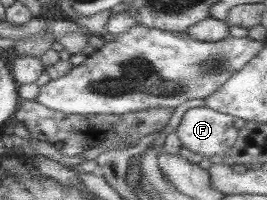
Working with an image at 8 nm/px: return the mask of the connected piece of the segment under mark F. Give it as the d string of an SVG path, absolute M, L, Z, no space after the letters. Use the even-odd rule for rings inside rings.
M209 107L188 108L174 129L181 147L196 152L202 159L220 154L237 136L232 117Z

